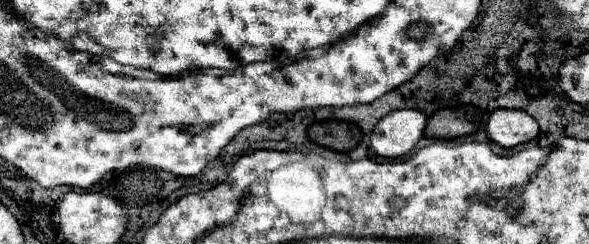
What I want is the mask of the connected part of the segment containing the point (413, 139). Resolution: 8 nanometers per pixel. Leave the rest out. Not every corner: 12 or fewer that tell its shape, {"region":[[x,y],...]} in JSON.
{"region":[[398,109],[376,123],[372,149],[404,157],[422,139],[426,115]]}

